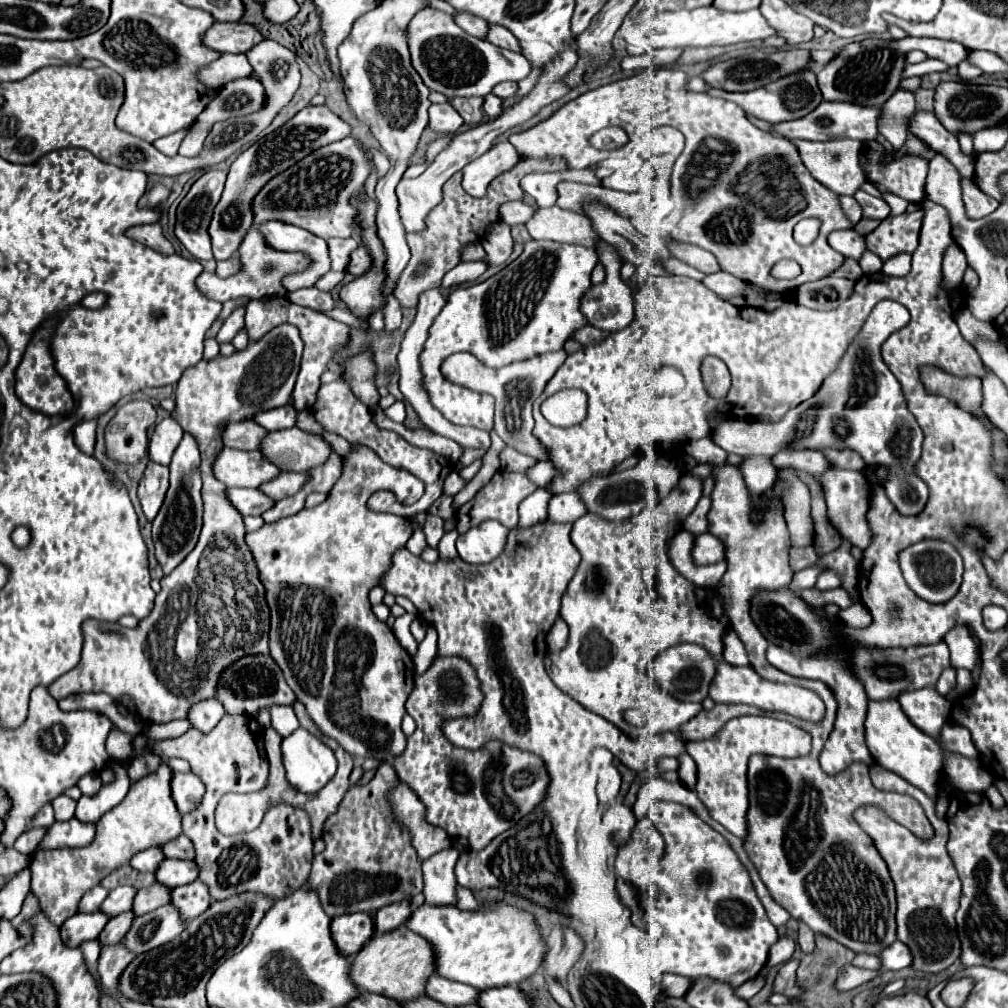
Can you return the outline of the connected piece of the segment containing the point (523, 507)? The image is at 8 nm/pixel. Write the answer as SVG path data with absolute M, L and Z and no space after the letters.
M533 493L519 505L519 525L517 527L531 527L535 523L545 521L545 505L549 501L549 493Z

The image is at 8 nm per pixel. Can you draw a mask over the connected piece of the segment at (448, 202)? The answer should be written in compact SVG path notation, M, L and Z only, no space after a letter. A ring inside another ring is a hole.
M555 157L555 159L521 159L513 169L501 173L499 177L495 177L491 181L491 185L487 187L487 195L483 199L473 199L469 197L463 187L461 187L461 177L463 173L455 173L445 185L443 185L443 201L427 215L425 219L425 229L419 233L409 233L407 235L407 243L411 247L411 261L407 263L405 271L401 273L397 287L393 291L393 295L399 299L401 307L417 307L419 295L427 289L439 287L441 279L447 271L451 271L455 265L461 263L461 251L467 245L473 245L477 241L481 241L487 233L487 229L493 223L499 223L499 207L507 201L521 201L523 199L523 189L519 187L519 181L527 175L527 173L553 173L553 171L567 171L567 161L563 157ZM429 261L431 267L425 275L415 277L415 269L419 263Z

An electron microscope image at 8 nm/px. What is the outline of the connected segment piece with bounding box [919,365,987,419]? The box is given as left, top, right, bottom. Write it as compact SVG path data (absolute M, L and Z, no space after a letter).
M923 365L921 369L921 381L929 393L943 395L949 401L955 401L959 409L969 411L975 417L987 417L981 409L983 405L983 391L981 391L981 379L979 377L955 377L939 367Z

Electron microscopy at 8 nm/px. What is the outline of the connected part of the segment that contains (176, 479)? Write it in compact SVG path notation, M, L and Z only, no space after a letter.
M189 433L183 435L179 447L175 449L169 469L171 469L171 487L167 491L163 507L153 519L155 557L163 567L165 575L169 575L193 551L201 531L203 501L201 501L201 477L199 477L199 449Z

